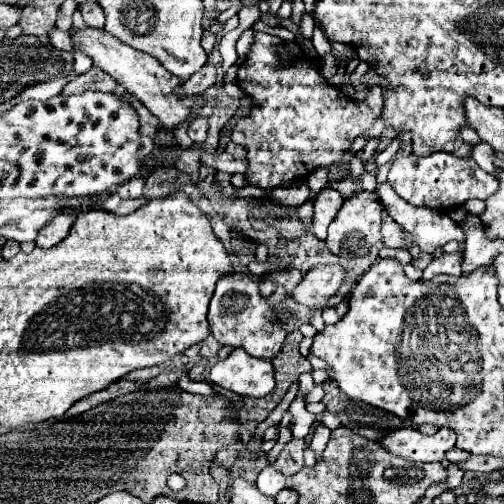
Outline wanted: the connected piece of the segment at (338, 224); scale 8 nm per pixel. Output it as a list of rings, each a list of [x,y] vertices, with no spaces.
[[[360,193],[352,199],[346,199],[336,219],[328,227],[326,245],[330,253],[340,257],[364,257],[374,243],[380,241],[380,219],[382,219],[382,203],[376,193]]]

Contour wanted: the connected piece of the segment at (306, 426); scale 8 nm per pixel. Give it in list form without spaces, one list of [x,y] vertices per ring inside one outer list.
[[[298,393],[296,395],[296,399],[292,401],[292,405],[290,405],[290,411],[292,411],[292,421],[294,421],[294,425],[292,425],[292,435],[294,437],[308,437],[310,435],[310,431],[312,431],[312,427],[316,425],[316,421],[318,421],[318,417],[316,415],[312,415],[312,413],[308,413],[306,411],[306,401],[304,401],[304,393]]]

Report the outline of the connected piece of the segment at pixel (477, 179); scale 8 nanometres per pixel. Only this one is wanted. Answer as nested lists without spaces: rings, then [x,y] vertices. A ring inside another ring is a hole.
[[[432,153],[428,157],[418,155],[402,155],[394,161],[388,173],[390,187],[396,191],[398,197],[412,205],[432,207],[440,211],[450,211],[468,199],[488,199],[496,193],[498,181],[494,175],[482,171],[474,159],[458,159],[450,153]]]

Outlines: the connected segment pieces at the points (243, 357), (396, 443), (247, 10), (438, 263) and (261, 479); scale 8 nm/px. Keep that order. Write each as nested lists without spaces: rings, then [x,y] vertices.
[[[234,349],[228,359],[218,361],[210,381],[242,397],[264,397],[274,389],[274,369],[266,359],[256,359],[244,349]]]
[[[442,427],[434,435],[422,435],[416,429],[396,429],[378,439],[378,443],[398,455],[402,459],[410,459],[416,463],[430,463],[430,461],[444,461],[446,451],[456,445],[456,435],[452,429]]]
[[[254,5],[254,7],[244,7],[240,13],[238,13],[238,17],[240,17],[240,25],[238,25],[238,31],[242,33],[242,31],[246,31],[248,27],[252,27],[258,19],[260,19],[260,11],[258,11],[258,5]]]
[[[452,253],[452,255],[440,255],[436,257],[422,273],[422,279],[424,281],[430,281],[434,279],[436,275],[454,275],[454,277],[460,277],[462,275],[462,255],[460,253]]]
[[[264,467],[258,477],[256,477],[256,487],[262,495],[268,495],[268,497],[276,497],[284,487],[286,487],[286,477],[276,471],[274,467]]]

